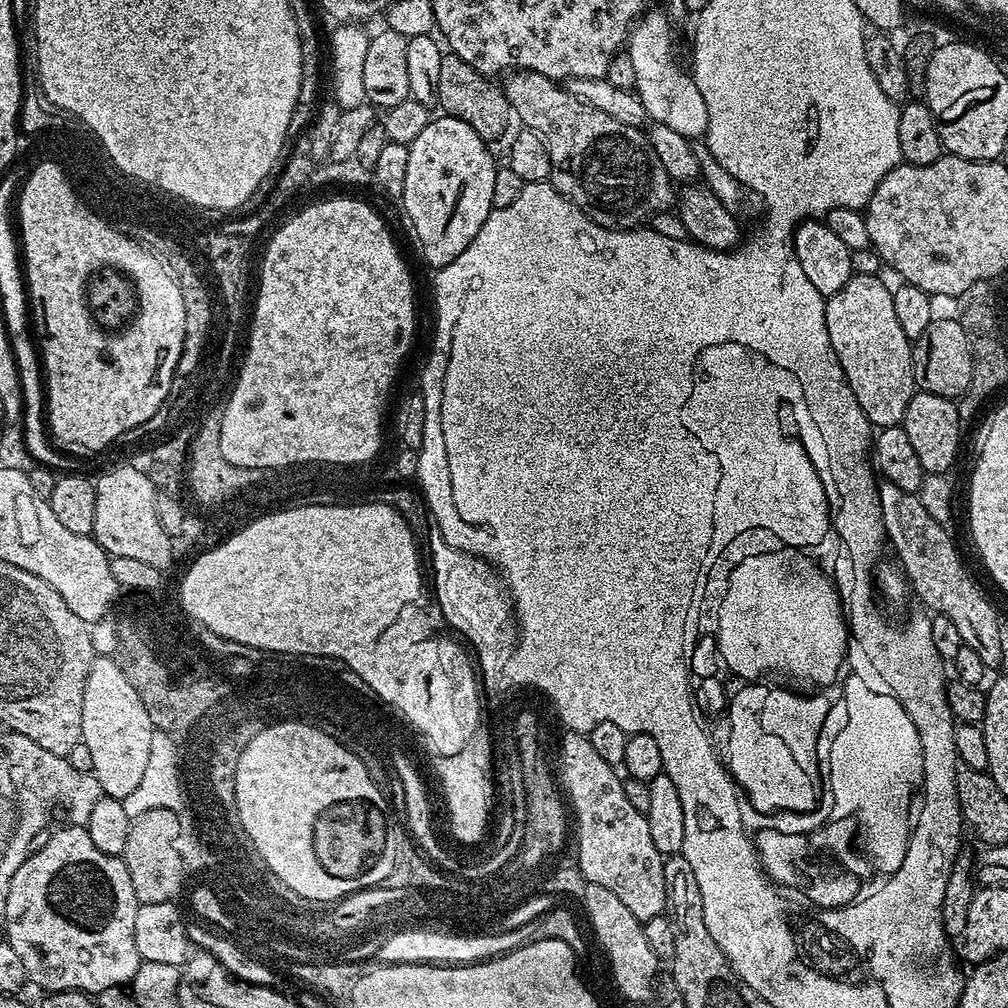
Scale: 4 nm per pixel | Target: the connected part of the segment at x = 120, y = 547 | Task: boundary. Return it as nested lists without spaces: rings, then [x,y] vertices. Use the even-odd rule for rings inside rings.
[[[131,466],[116,468],[96,480],[94,538],[109,557],[135,558],[164,570],[172,560],[174,542],[162,530],[156,509],[156,487],[152,479]]]

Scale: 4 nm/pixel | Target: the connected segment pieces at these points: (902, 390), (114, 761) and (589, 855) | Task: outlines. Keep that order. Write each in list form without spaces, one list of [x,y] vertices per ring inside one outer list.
[[[853,274],[850,282],[846,282],[846,286],[838,290],[838,294],[827,297],[824,305],[826,334],[830,334],[830,346],[834,346],[834,354],[846,374],[850,390],[854,390],[854,398],[858,398],[858,406],[862,406],[868,423],[877,429],[903,425],[906,406],[910,406],[910,398],[917,391],[916,379],[912,377],[913,341],[902,334],[902,325],[894,315],[892,288],[884,285],[880,279],[879,275]]]
[[[108,654],[97,655],[92,661],[82,698],[82,743],[90,749],[90,759],[94,761],[91,773],[98,778],[101,793],[124,801],[126,794],[138,787],[146,770],[154,729],[140,692],[125,669],[104,655]]]
[[[565,731],[559,744],[564,752],[563,774],[568,780],[568,789],[572,792],[576,809],[579,809],[579,857],[582,858],[584,872],[591,877],[588,883],[606,886],[606,890],[610,890],[610,894],[614,894],[618,902],[630,910],[634,920],[643,922],[661,915],[666,902],[665,857],[654,850],[647,815],[630,806],[624,780],[616,777],[617,769],[602,762],[583,731]]]

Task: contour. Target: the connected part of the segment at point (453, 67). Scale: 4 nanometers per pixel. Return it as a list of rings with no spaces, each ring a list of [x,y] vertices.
[[[451,50],[444,52],[442,67],[438,73],[438,108],[441,113],[466,122],[485,142],[493,142],[508,128],[508,116],[513,115],[508,99],[504,97],[504,89],[495,79],[474,70],[462,58],[458,58]]]

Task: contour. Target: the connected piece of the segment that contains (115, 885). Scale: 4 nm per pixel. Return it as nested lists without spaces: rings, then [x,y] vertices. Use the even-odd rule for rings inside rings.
[[[60,826],[52,833],[50,842],[42,850],[29,855],[14,870],[14,878],[10,878],[10,894],[6,898],[6,910],[2,914],[4,920],[4,932],[6,942],[14,946],[14,950],[22,958],[22,966],[26,966],[26,974],[29,981],[40,988],[45,988],[45,993],[55,992],[87,992],[89,994],[99,994],[107,988],[118,988],[131,985],[135,972],[142,963],[138,954],[138,946],[134,946],[134,914],[140,908],[140,903],[134,894],[134,885],[130,883],[130,870],[126,870],[126,862],[119,856],[102,854],[98,846],[94,846],[94,841],[90,838],[87,827],[84,826]]]

